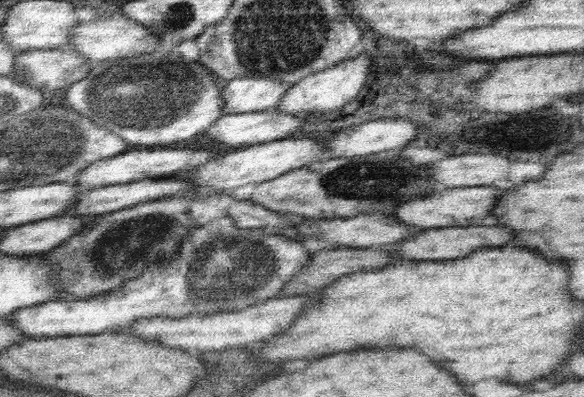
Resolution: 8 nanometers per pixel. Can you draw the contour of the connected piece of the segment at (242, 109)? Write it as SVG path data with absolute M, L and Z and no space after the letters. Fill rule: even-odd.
M269 77L236 78L222 83L220 96L224 100L224 113L241 114L266 111L276 107L284 93L292 87Z

